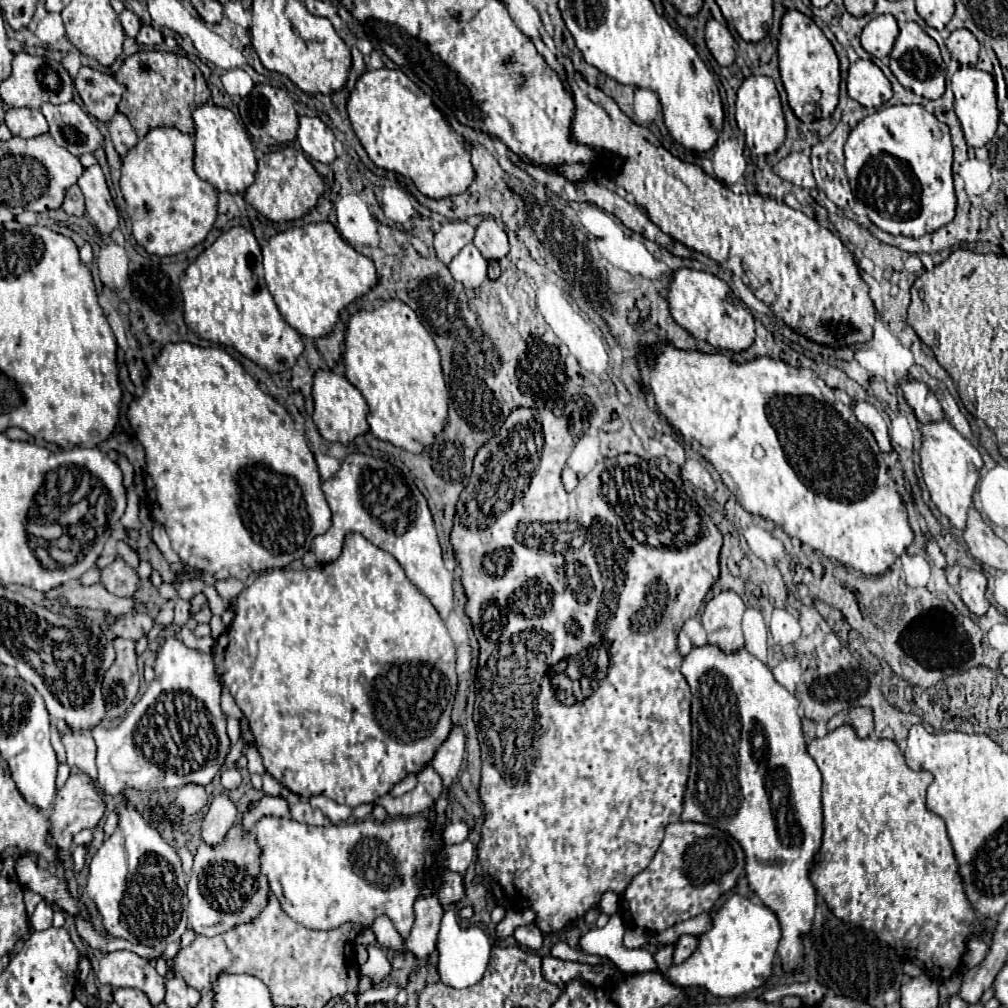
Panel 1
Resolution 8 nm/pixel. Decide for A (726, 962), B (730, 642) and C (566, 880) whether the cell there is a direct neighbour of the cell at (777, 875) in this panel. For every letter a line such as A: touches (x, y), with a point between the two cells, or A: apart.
A: touches (778, 922)
B: touches (722, 649)
C: touches (691, 733)

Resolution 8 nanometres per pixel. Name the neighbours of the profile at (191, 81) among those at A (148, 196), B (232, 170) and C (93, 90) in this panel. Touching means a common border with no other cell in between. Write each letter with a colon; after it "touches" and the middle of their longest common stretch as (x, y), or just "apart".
A: touches (167, 126)
B: touches (192, 115)
C: touches (123, 92)

